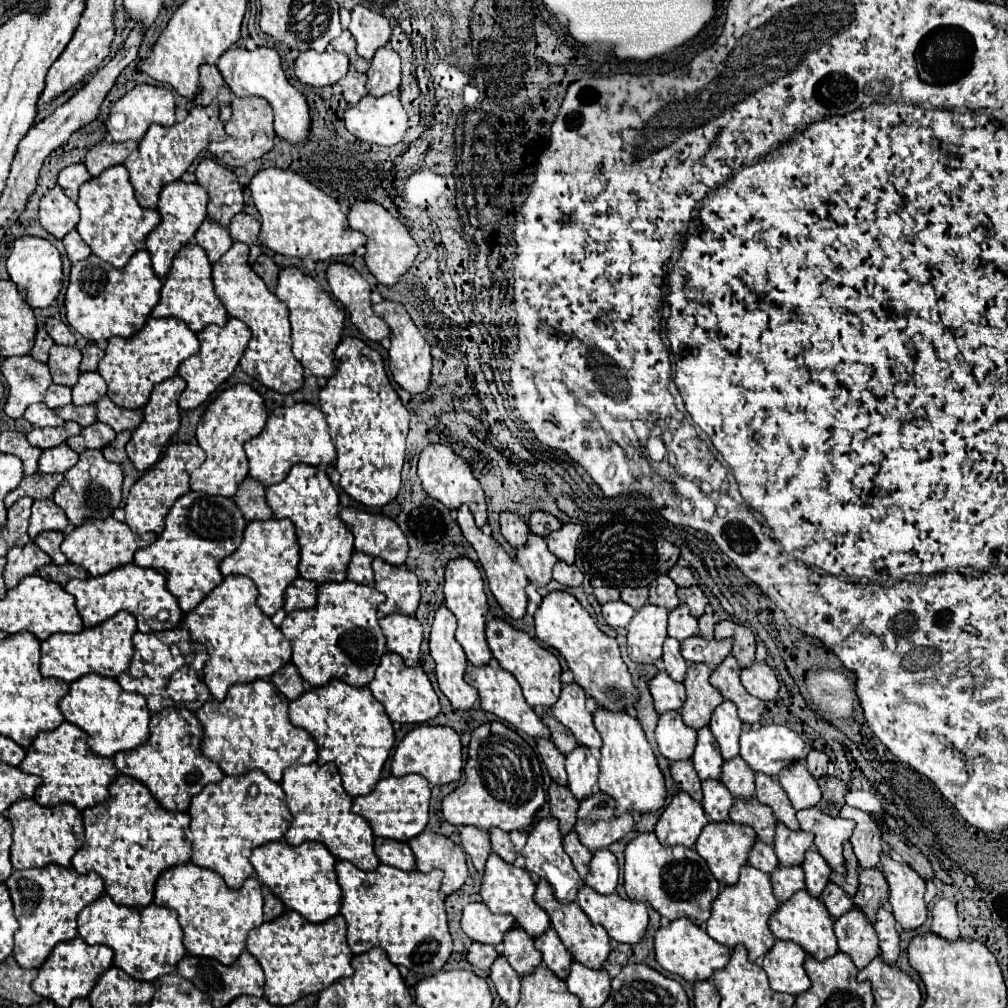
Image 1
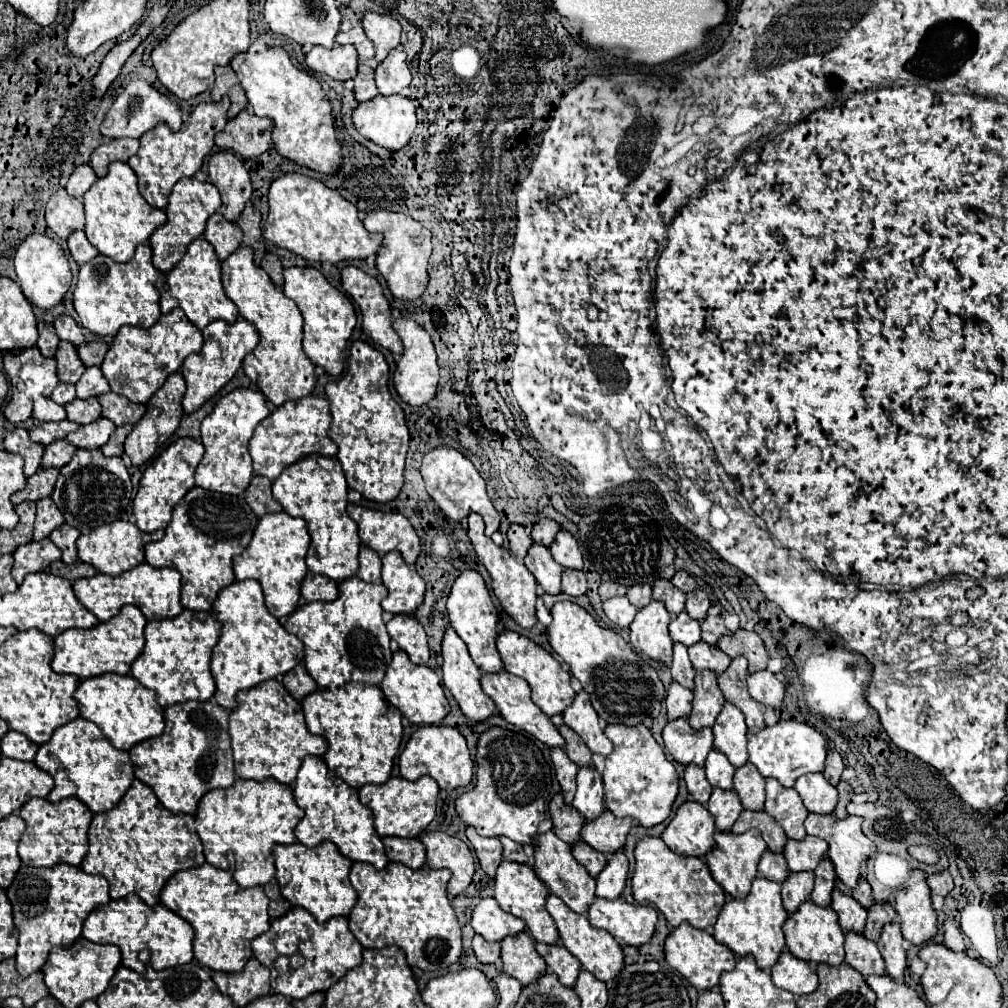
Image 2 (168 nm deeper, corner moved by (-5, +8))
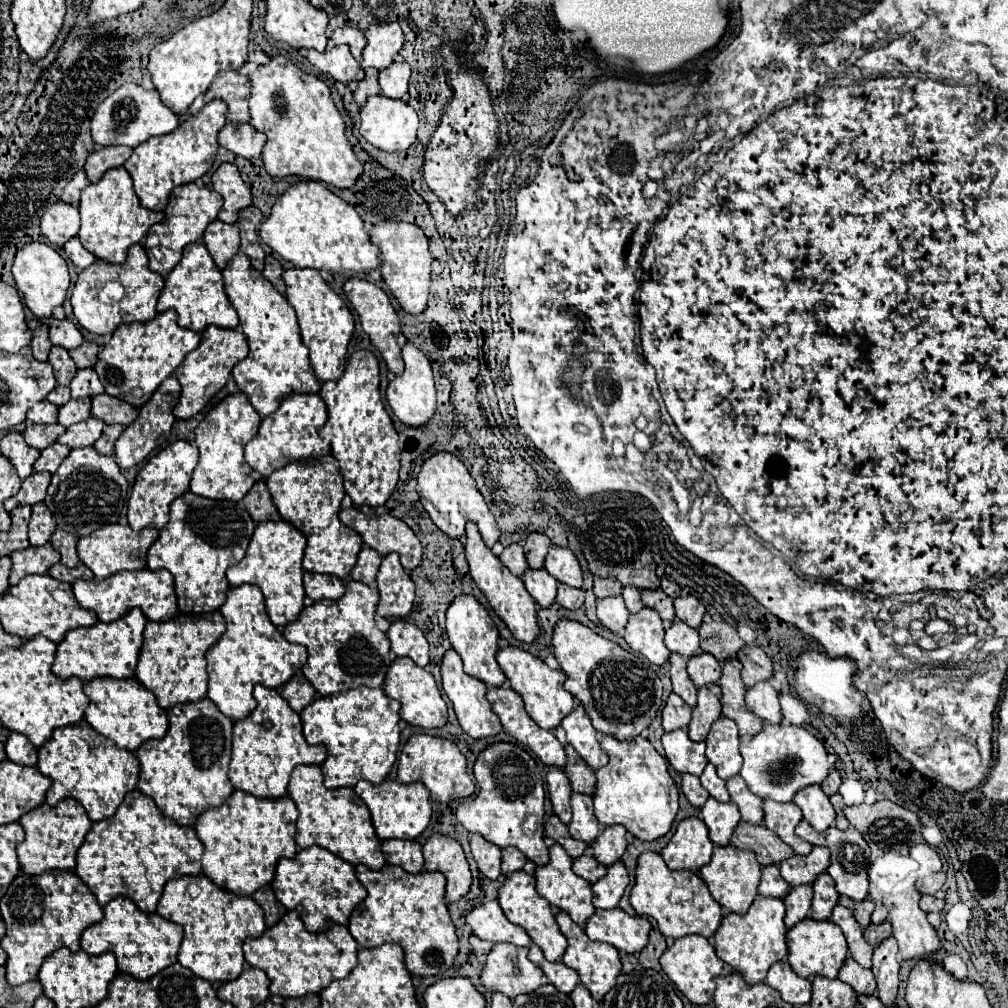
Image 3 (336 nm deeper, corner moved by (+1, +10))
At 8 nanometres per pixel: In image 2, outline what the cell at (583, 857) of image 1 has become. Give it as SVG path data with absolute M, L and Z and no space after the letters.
M578 842L578 844L572 848L572 854L574 854L574 858L586 868L586 872L588 872L592 878L596 878L596 876L602 872L602 868L606 866L606 862L608 862L606 854L596 852L596 850L594 850L592 846L588 846L586 842Z

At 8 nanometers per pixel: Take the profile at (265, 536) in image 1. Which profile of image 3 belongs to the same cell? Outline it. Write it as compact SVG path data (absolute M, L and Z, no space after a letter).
M284 520L276 522L260 522L252 534L252 540L248 544L246 556L232 568L228 568L226 576L230 586L240 584L256 584L266 600L266 610L278 628L284 624L296 620L296 614L304 608L304 588L302 588L302 558L306 550L306 538L300 534L292 524Z

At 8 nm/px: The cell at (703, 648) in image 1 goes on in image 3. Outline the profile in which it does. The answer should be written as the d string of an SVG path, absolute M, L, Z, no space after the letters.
M700 652L696 656L688 658L688 674L692 678L692 682L696 684L696 688L704 686L704 684L716 684L722 676L722 664L712 658L706 652Z

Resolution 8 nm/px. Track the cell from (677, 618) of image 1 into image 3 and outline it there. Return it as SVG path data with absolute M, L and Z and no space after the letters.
M674 620L668 626L664 642L666 642L670 652L680 652L686 658L692 656L692 654L698 654L698 650L700 650L698 630L688 626L688 624L684 624L682 620Z

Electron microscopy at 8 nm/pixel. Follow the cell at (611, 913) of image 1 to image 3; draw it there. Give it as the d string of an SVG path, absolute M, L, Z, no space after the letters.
M612 908L596 910L588 918L584 930L592 940L608 942L620 952L636 954L648 944L652 924L644 916L630 916L622 908Z

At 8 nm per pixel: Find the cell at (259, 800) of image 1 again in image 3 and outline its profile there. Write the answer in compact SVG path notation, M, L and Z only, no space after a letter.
M234 790L228 800L218 806L218 808L208 808L204 810L196 824L194 830L204 844L204 854L202 854L202 872L222 888L228 888L236 896L252 896L258 888L264 884L270 884L274 878L274 868L280 858L290 858L296 854L296 818L298 818L298 808L290 796L282 798L256 798L244 790Z

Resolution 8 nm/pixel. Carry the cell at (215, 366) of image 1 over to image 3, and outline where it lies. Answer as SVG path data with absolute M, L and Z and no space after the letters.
M208 326L204 332L200 332L200 336L202 336L200 346L194 352L190 352L184 358L182 366L176 370L176 378L182 386L182 394L180 394L180 400L174 408L174 416L184 418L184 420L194 416L196 412L200 412L210 402L210 398L226 384L234 364L244 360L246 354L248 354L246 336L236 328L232 330L232 328Z

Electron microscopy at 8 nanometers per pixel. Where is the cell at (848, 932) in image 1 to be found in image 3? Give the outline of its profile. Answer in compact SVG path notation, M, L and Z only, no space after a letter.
M846 958L844 966L840 968L838 978L846 984L850 984L858 994L874 994L876 992L876 980L870 968L860 966L856 960Z

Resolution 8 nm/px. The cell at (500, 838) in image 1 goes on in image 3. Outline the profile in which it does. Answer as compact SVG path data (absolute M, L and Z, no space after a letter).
M504 848L502 850L502 874L510 874L510 872L516 872L516 870L522 870L526 862L526 856L516 850L516 848Z

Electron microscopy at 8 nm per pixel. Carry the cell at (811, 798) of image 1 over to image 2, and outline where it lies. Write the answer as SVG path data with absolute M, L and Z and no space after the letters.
M804 774L796 780L794 790L812 814L832 814L836 808L838 792L822 774Z

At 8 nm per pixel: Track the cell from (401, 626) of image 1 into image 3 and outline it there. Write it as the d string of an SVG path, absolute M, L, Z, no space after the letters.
M396 620L390 624L386 636L392 644L392 650L398 656L408 656L418 666L426 666L430 662L428 642L424 638L424 632L418 626L410 624L406 620Z

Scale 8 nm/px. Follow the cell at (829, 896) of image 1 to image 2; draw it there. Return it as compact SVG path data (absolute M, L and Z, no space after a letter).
M834 890L830 906L832 906L832 910L836 910L844 932L856 932L856 934L864 932L868 912L852 896L846 896L846 894Z

